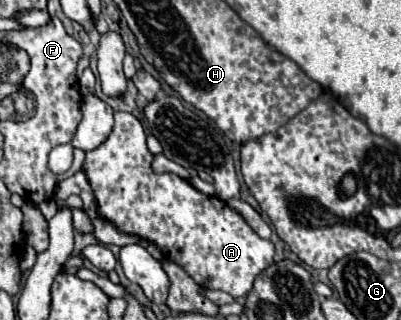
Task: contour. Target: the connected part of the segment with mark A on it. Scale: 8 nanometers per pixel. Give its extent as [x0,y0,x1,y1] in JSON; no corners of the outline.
[83,112,273,298]

